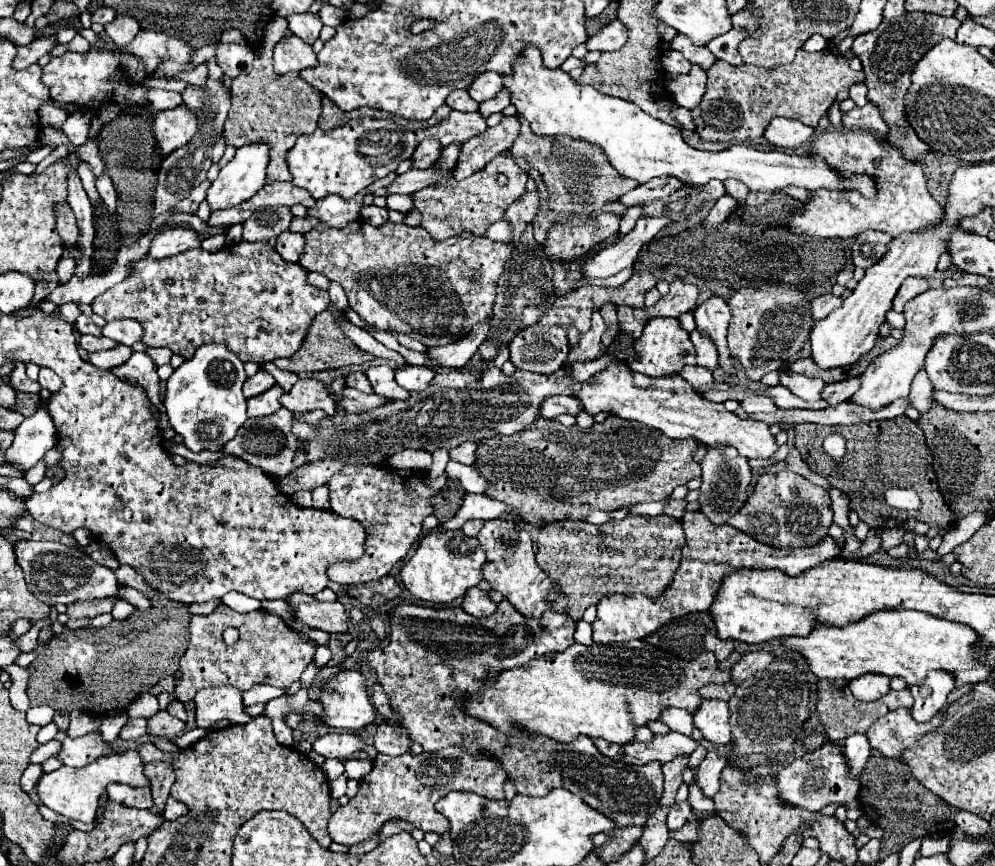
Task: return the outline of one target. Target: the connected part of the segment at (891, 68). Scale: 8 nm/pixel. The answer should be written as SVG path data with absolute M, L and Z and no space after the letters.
M912 12L904 14L898 20L882 20L882 24L868 32L856 36L852 44L852 52L860 58L864 72L866 72L866 86L868 86L868 100L876 104L882 112L884 122L890 126L888 132L888 144L902 150L902 154L908 160L920 160L922 154L928 154L930 148L916 136L916 132L910 128L906 114L904 114L904 94L910 88L910 74L914 64L940 40L952 38L956 40L960 24L954 16L936 16L936 14L924 14L924 12Z

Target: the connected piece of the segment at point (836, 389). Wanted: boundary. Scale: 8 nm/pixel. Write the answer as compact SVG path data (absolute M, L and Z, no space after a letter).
M848 378L842 382L828 384L822 390L822 400L826 400L830 406L836 406L836 404L844 402L846 398L850 398L858 390L858 386L860 386L860 378Z

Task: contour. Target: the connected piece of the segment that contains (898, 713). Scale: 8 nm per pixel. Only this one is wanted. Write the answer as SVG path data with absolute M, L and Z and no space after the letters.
M898 708L882 718L878 718L866 732L872 748L880 750L888 758L898 758L900 752L914 744L914 740L922 734L928 734L942 722L942 714L936 714L930 722L920 724L910 716L910 710Z

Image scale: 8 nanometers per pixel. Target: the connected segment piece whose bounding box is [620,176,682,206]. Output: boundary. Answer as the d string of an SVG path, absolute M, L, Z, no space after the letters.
M662 176L662 178L654 178L648 180L646 184L640 184L638 188L634 188L630 194L624 194L620 198L620 202L624 206L634 206L638 202L644 200L654 200L654 198L668 198L674 190L682 188L680 180L674 180L674 176Z

